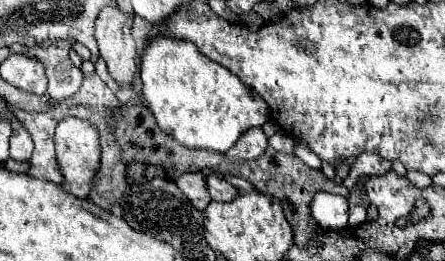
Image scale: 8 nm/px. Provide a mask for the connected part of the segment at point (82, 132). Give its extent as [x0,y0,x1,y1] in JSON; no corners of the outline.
[54,117,100,197]

